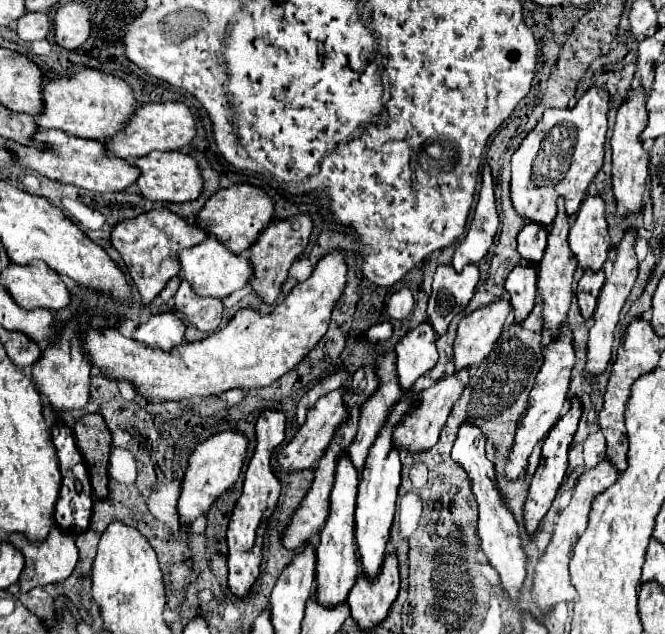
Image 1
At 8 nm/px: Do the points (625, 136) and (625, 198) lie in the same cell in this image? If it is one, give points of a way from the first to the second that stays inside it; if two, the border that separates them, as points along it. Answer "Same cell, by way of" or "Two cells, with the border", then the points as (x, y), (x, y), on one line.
Same cell, by way of (629, 167)

